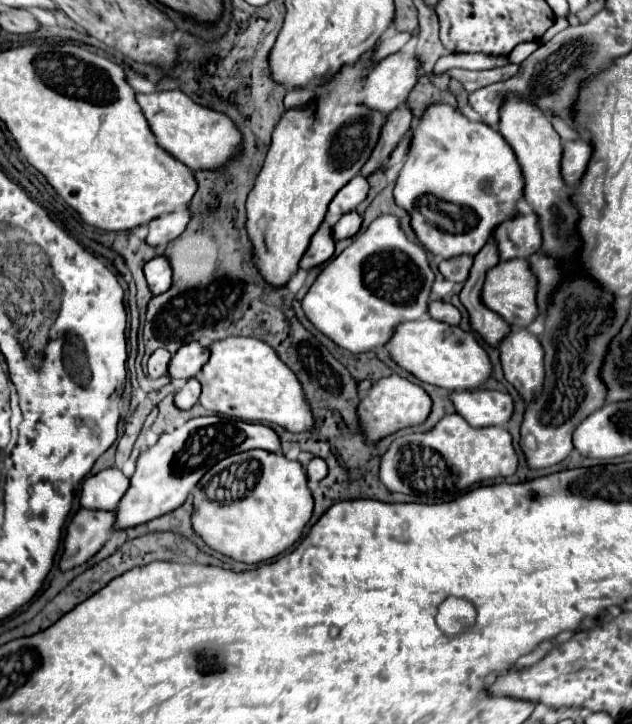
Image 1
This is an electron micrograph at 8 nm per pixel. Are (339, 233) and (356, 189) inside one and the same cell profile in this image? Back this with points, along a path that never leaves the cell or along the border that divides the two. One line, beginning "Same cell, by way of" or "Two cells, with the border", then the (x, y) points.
Two cells, with the border (333, 226), (336, 223), (338, 223), (338, 221), (346, 213), (352, 212), (353, 210), (358, 210)

